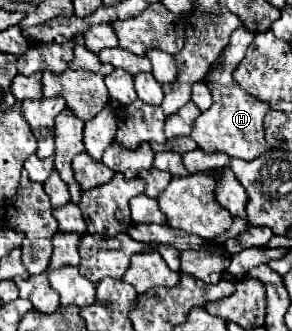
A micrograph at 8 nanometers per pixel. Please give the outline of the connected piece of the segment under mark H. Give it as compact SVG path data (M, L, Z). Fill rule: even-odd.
M239 27L233 31L231 39L229 39L229 47L225 49L225 65L211 69L209 75L205 77L205 83L213 95L213 105L199 115L197 123L193 125L193 135L191 139L199 145L199 149L215 153L227 153L229 157L237 157L243 161L253 161L257 159L257 155L263 155L269 147L265 143L265 127L263 127L263 119L269 113L269 105L249 93L245 93L239 83L233 79L233 69L235 69L235 61L231 57L243 57L245 49L251 45L253 41L253 33L245 31L245 27Z

